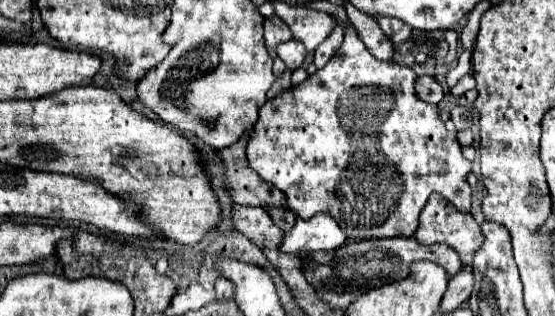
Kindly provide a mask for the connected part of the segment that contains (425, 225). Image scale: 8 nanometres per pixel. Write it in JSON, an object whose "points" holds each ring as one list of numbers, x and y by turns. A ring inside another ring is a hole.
{"points":[[433,193,429,197,429,201,425,203,421,217,419,217,419,227,415,231,415,239,423,245,433,245,433,243,445,243,449,247,453,247,463,259,471,259,471,255,479,249,479,245,483,243,483,233,481,227,475,223,475,219,469,213,461,213,455,207,451,207,451,203,447,203,447,199,443,199,439,193]]}

